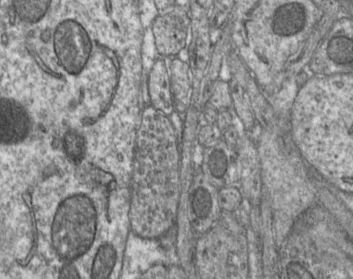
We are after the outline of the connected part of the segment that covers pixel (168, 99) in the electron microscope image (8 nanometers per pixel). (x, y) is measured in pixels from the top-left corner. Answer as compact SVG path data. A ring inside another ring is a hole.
M158 59L148 74L150 105L164 115L170 116L174 111L169 69L164 60Z

